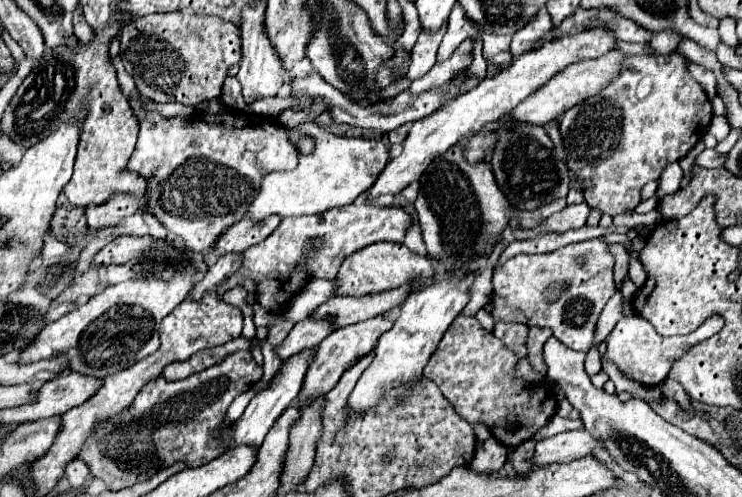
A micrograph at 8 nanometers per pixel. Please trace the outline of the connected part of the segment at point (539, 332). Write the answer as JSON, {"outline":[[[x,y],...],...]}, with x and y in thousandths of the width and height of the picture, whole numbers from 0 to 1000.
{"outline":[[[714,662],[714,674],[712,674],[712,722],[714,722],[714,734],[733,751],[736,746],[736,730],[733,730],[733,718],[730,718],[730,698],[733,690],[744,678],[741,662]]]}

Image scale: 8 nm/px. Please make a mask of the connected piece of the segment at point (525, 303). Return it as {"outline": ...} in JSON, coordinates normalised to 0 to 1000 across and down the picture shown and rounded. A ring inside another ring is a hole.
{"outline":[[[806,477],[798,485],[787,485],[787,489],[771,489],[763,493],[757,501],[741,505],[741,509],[728,509],[728,513],[695,513],[690,521],[685,521],[682,529],[671,533],[666,541],[666,561],[663,561],[663,638],[666,646],[682,646],[682,650],[704,650],[712,658],[741,658],[747,678],[760,690],[763,698],[774,702],[774,706],[792,706],[801,682],[801,662],[803,662],[803,646],[806,634],[814,618],[814,610],[822,602],[822,594],[830,590],[830,573],[827,573],[827,557],[825,557],[825,541],[827,541],[827,517],[819,505],[819,489]],[[787,517],[790,529],[787,533],[776,533],[776,521]],[[744,565],[757,565],[765,569],[765,586],[755,598],[755,606],[749,610],[736,610],[733,606],[733,581],[736,573],[741,573]]]}

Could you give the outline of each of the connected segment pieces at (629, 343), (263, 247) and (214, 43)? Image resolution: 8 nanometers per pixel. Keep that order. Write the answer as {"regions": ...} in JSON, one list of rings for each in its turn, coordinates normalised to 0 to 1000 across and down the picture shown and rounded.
{"regions":[[[[846,638],[841,646],[833,646],[830,662],[825,662],[825,670],[817,678],[817,690],[819,690],[817,718],[825,722],[827,734],[836,746],[849,751],[852,763],[860,767],[863,775],[881,779],[881,775],[889,775],[900,759],[903,738],[914,718],[919,718],[935,694],[941,694],[941,690],[951,686],[954,678],[965,674],[970,662],[973,662],[973,638],[957,638],[957,646],[943,654],[935,670],[930,670],[930,674],[908,674],[908,678],[898,682],[898,678],[887,674],[884,662],[873,646],[868,646],[863,638]]],[[[472,408],[429,433],[383,437],[367,473],[326,509],[323,541],[313,549],[291,586],[299,598],[305,586],[326,573],[334,586],[332,606],[340,618],[342,654],[358,658],[361,630],[367,638],[383,634],[388,606],[394,606],[394,598],[412,577],[415,561],[450,561],[461,521],[491,493],[509,485],[542,489],[550,449],[553,433],[544,421],[507,416],[496,408]]],[[[210,26],[199,34],[186,34],[167,50],[162,66],[164,119],[173,151],[181,155],[183,179],[191,195],[208,207],[245,207],[264,215],[280,199],[291,199],[299,187],[299,167],[310,131],[318,131],[326,111],[326,82],[321,82],[321,54],[315,46],[305,46],[294,34],[280,30],[259,30],[259,26]]]]}

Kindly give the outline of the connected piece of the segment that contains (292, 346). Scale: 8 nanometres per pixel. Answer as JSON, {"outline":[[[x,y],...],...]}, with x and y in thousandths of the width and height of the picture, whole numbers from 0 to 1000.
{"outline":[[[410,642],[396,654],[396,662],[388,670],[388,678],[372,698],[372,714],[385,726],[385,718],[399,714],[410,698],[426,698],[437,678],[442,678],[450,666],[445,642]]]}

